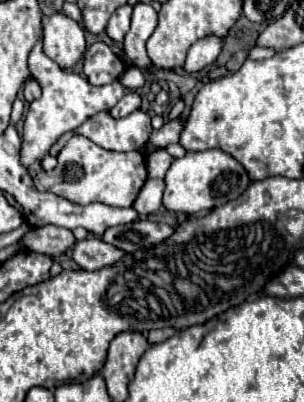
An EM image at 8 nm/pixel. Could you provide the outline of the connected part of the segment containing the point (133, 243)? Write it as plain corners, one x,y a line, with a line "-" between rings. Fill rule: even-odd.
137,220
135,224
107,228
107,232
103,234
103,240
125,250
125,252
135,252
135,250
149,248
149,246
163,242
173,232
175,232
175,228
169,224
159,224
159,222
151,222
151,220

